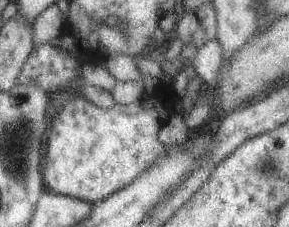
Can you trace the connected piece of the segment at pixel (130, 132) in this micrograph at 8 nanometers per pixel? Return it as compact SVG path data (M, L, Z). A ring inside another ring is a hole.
M169 86L156 87L151 95L143 93L134 103L114 103L112 107L102 109L73 91L60 106L62 111L58 121L64 123L64 127L58 129L58 135L54 137L52 121L46 133L48 141L42 165L44 185L52 193L94 204L130 185L142 171L150 169L150 165L164 155L165 147L158 141L157 133L174 113L171 110L179 98ZM84 113L88 117L88 129L80 127Z

